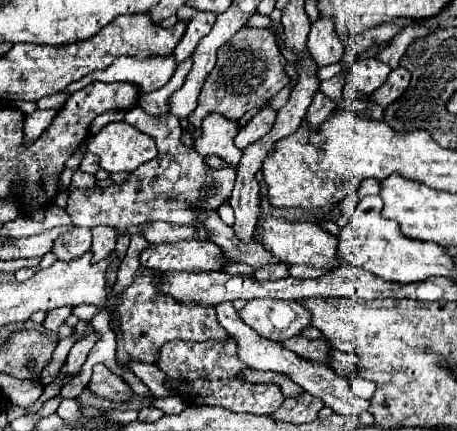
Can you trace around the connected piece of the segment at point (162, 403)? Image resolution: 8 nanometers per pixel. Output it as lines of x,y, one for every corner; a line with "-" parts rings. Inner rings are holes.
178,395
155,399
149,406
161,409
165,414
178,414
187,407

